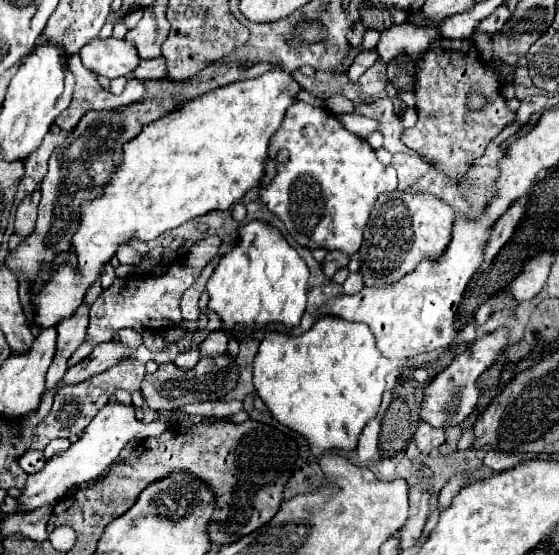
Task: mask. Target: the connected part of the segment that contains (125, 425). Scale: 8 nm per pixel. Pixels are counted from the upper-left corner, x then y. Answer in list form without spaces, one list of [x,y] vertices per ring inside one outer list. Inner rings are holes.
[[[106,404],[98,416],[88,424],[84,434],[80,436],[78,442],[74,442],[68,450],[54,454],[50,460],[46,460],[44,468],[36,474],[28,476],[26,488],[22,490],[22,496],[18,498],[20,502],[20,512],[30,512],[40,506],[54,506],[58,500],[66,496],[70,488],[82,486],[86,482],[98,480],[118,458],[120,450],[134,438],[148,438],[148,436],[159,436],[168,426],[156,420],[150,423],[143,423],[136,420],[132,404]]]

